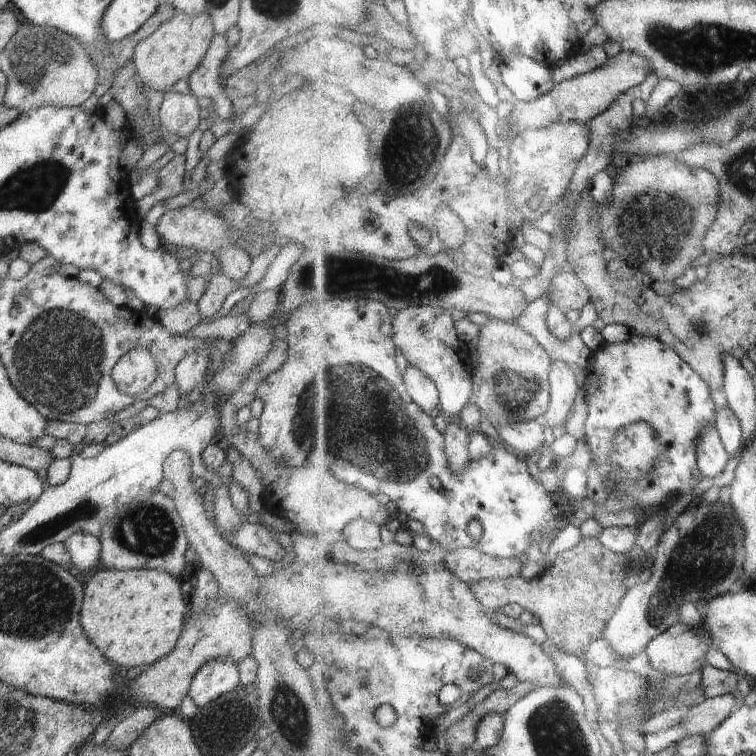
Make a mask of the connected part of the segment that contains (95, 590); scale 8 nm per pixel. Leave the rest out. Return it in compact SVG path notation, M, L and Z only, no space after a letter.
M100 567L99 570L88 580L88 582L82 588L82 606L80 615L80 624L82 625L85 635L89 638L89 641L100 650L105 659L108 659L114 664L118 670L136 668L136 666L150 666L161 658L168 656L171 650L174 650L175 644L178 642L178 637L183 630L184 613L186 612L186 604L182 597L182 590L180 589L180 582L178 578L173 577L166 571L158 569L128 569L121 571L118 569L106 569Z

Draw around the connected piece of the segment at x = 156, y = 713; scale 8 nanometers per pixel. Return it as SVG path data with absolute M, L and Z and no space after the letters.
M139 705L132 715L120 722L111 735L104 742L104 745L116 747L123 751L129 746L163 713L154 706Z

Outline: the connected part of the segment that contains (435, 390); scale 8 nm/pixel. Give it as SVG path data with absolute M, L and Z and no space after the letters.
M410 366L406 372L406 382L412 398L430 414L441 410L441 394L438 385L421 368Z

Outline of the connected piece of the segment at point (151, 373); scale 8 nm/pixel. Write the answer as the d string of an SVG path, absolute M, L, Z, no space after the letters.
M145 348L124 353L111 375L115 385L128 396L135 397L156 380L158 362Z

